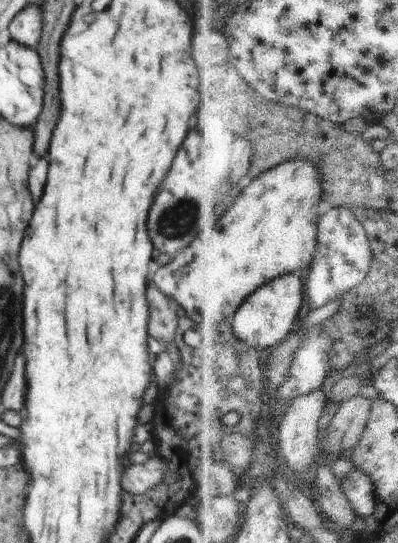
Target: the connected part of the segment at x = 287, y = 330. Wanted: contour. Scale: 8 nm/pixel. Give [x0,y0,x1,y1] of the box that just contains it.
[233,273,306,350]

